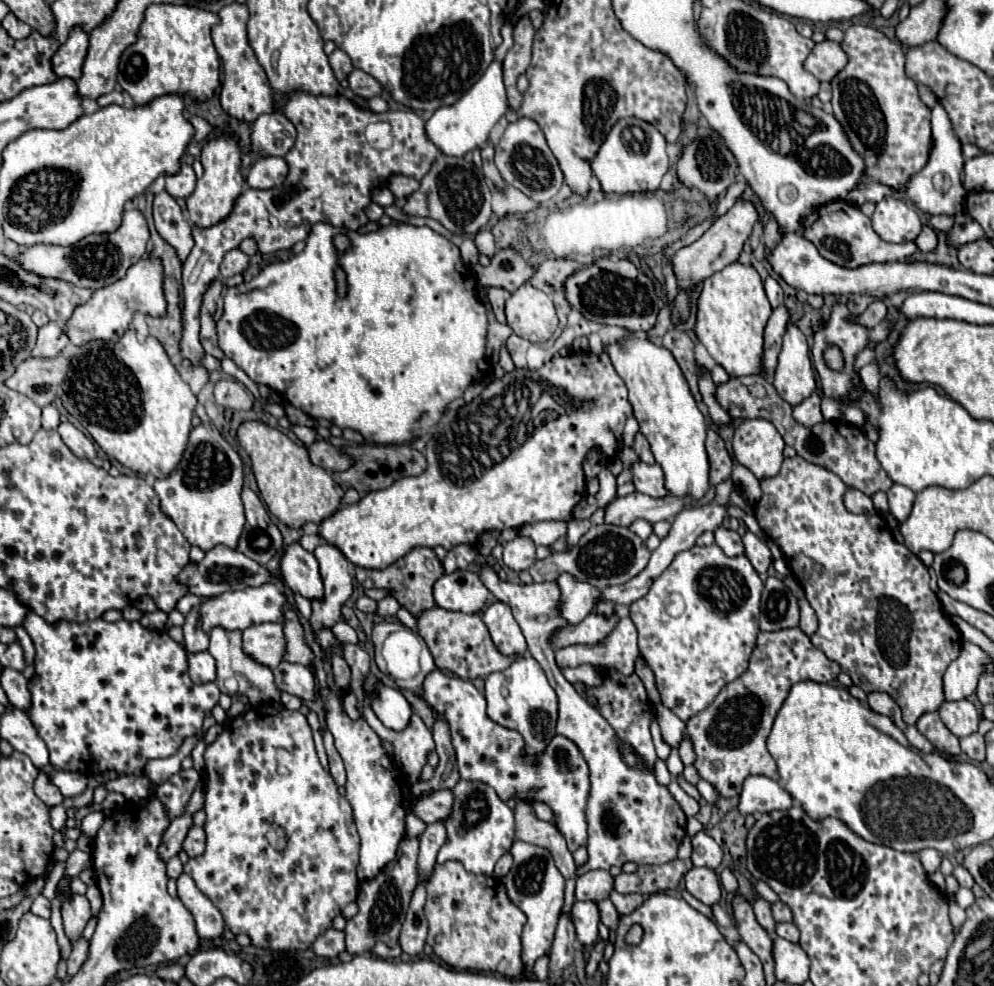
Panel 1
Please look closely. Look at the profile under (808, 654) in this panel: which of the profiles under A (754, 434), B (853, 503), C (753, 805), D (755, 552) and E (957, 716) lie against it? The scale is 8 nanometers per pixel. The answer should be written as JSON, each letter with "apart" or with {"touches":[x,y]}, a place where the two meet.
{"A":"apart","B":"apart","C":{"touches":[756,774]},"D":"apart","E":"apart"}

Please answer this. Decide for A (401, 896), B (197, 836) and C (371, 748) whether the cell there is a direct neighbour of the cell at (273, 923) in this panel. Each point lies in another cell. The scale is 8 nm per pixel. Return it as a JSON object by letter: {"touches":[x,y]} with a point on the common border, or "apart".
{"A":{"touches":[357,892]},"B":{"touches":[205,845]},"C":{"touches":[358,836]}}

